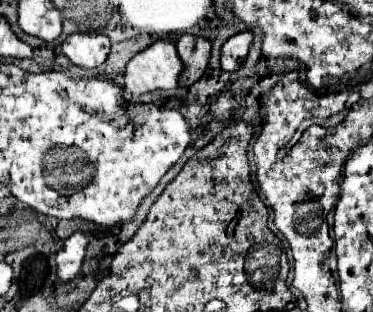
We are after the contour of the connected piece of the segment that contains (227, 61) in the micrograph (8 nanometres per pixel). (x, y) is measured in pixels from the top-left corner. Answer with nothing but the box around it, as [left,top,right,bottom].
[221,31,253,73]

